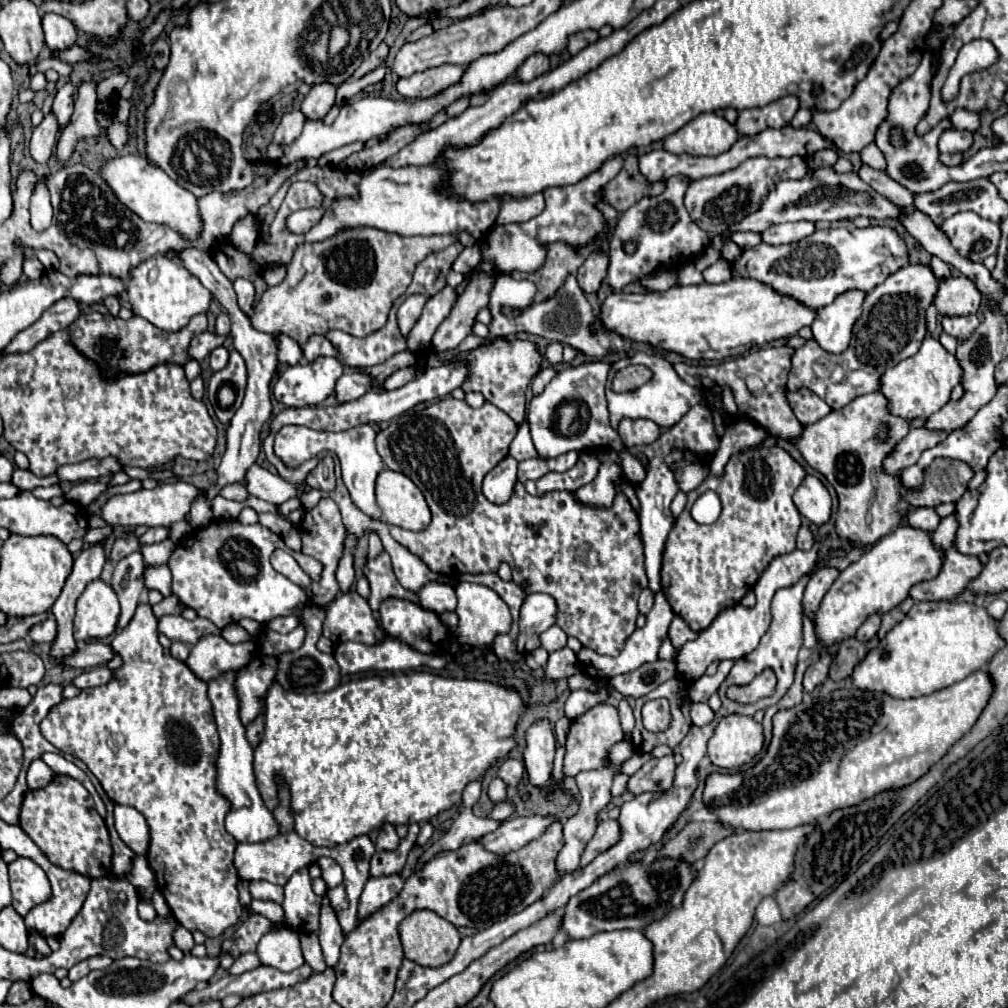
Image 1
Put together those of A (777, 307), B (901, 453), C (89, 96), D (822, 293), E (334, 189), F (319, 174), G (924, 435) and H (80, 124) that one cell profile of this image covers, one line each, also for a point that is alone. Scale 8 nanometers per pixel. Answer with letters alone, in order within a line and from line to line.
A
B G
C H
D
E F

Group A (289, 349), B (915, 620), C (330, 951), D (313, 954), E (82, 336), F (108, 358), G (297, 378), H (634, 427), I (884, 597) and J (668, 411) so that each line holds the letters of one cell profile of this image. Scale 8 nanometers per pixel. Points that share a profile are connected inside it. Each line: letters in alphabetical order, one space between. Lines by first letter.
A
B
C
D
E F
G
H
I
J

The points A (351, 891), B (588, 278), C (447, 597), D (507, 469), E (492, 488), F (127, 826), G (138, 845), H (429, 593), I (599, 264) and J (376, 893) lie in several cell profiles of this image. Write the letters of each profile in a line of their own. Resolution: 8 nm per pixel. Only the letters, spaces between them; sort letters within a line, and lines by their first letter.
A
B I
C H
D E
F G
J

